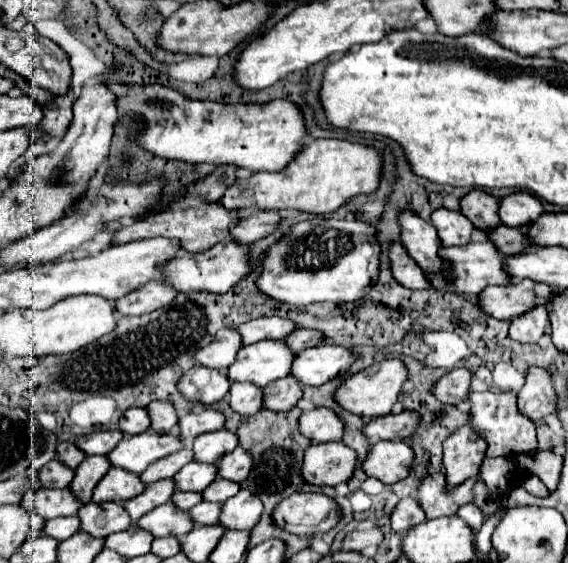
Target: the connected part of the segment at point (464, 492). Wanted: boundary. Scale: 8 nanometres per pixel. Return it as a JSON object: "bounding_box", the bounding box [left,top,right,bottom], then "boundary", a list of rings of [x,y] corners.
{"bounding_box":[419,472,481,520],"boundary":[[[437,472],[433,476],[427,476],[423,484],[419,486],[419,504],[427,514],[427,520],[441,518],[441,516],[453,516],[457,510],[469,502],[473,502],[473,488],[481,480],[481,474],[475,478],[465,480],[453,490],[447,490],[445,472]]]}

